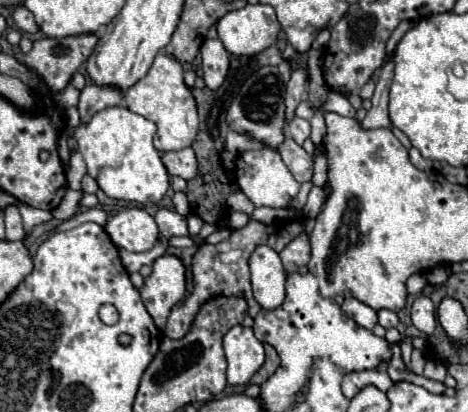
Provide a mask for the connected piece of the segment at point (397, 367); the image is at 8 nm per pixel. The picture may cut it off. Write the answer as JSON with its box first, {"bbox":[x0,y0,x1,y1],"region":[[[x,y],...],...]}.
{"bbox":[389,345,425,385],"region":[[[393,345],[393,359],[389,363],[389,377],[397,383],[397,381],[409,381],[409,383],[415,383],[415,385],[425,385],[425,377],[421,375],[415,375],[411,369],[407,369],[407,365],[403,363],[401,359],[401,351],[397,345]]]}

